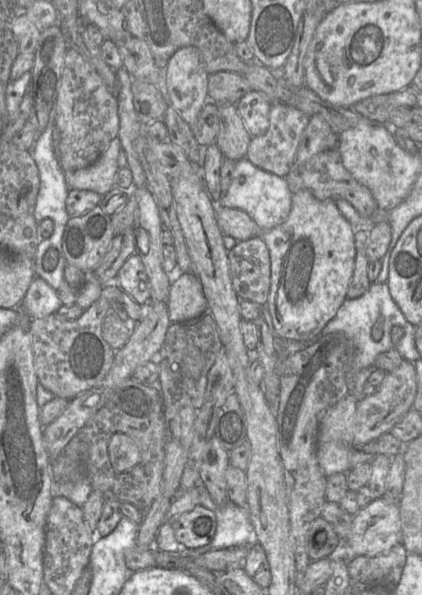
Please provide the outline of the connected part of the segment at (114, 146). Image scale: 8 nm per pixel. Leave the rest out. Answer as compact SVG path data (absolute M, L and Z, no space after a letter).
M115 137L93 164L76 171L65 171L64 178L68 187L94 191L99 195L106 194L113 188L119 171L118 156L120 150L120 140Z

